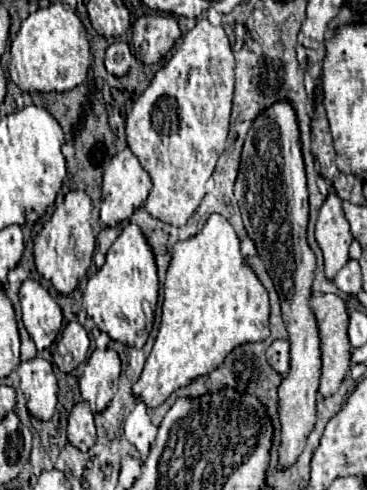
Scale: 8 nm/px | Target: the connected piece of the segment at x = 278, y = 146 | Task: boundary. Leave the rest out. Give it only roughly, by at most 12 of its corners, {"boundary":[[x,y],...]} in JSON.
{"boundary":[[289,102],[251,126],[235,198],[281,300],[277,470],[315,426],[307,184]]}

